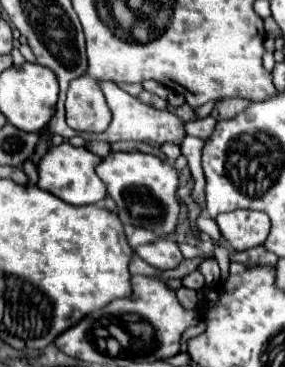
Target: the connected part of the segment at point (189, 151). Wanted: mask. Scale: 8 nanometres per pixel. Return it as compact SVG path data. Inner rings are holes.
M187 135L187 139L181 145L181 153L187 157L191 175L195 179L193 197L199 205L203 205L203 199L205 199L205 193L203 193L205 191L205 175L203 175L203 169L201 169L201 149L203 149L203 141L197 139L197 137L191 137L191 135Z

